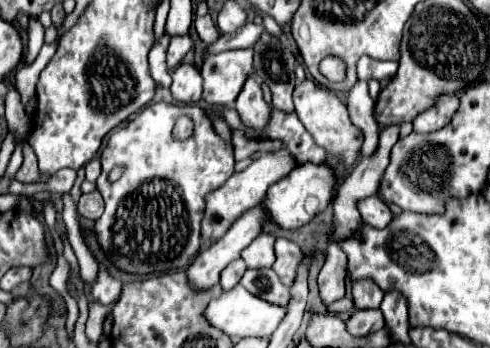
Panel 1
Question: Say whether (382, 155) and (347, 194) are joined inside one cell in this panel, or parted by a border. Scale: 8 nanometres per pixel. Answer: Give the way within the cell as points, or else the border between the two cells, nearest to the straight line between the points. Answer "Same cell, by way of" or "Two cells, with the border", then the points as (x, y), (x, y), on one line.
Same cell, by way of (359, 186)

